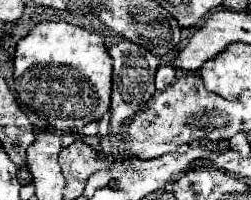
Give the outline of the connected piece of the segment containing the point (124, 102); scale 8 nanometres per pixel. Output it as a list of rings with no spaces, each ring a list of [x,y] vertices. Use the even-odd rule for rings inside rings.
[[[120,37],[112,47],[108,47],[108,53],[114,61],[114,75],[112,75],[112,121],[110,121],[110,131],[118,133],[118,127],[122,121],[134,117],[142,107],[146,107],[148,99],[156,93],[154,87],[154,75],[160,65],[160,59],[152,55],[146,49],[140,49],[138,43],[126,41]]]

